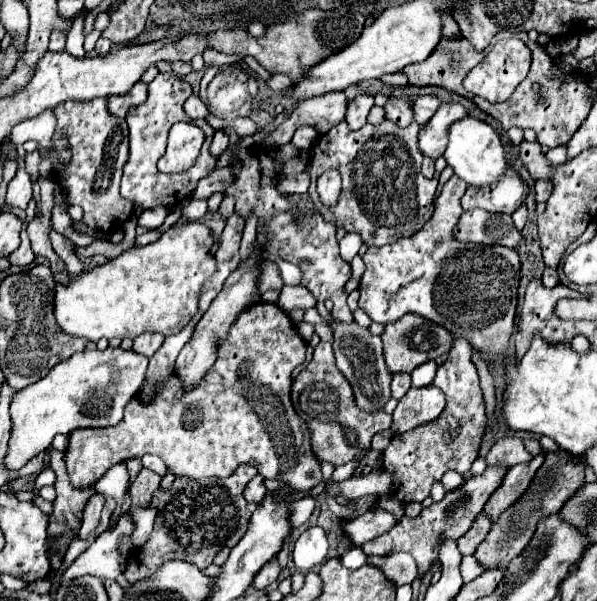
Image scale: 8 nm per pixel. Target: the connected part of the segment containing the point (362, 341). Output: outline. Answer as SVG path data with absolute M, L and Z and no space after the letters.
M332 318L332 326L334 326L336 366L350 382L350 386L354 390L356 406L368 414L380 412L390 398L390 380L392 380L390 372L386 372L380 336L370 334L368 328L362 328L358 324L340 324L336 318Z

